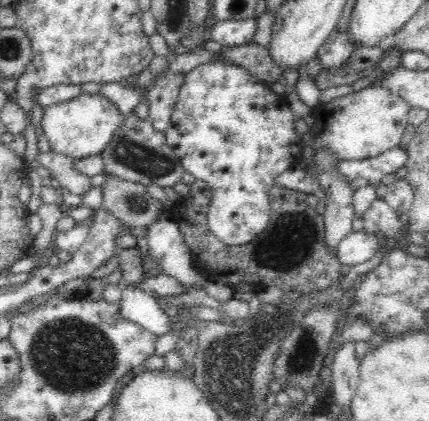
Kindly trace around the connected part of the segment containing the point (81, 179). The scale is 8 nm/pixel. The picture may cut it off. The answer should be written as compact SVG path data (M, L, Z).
M54 151L38 154L37 166L48 170L49 177L60 190L68 190L72 194L81 195L90 190L90 177L82 174L74 167L75 162L68 156L57 154Z

